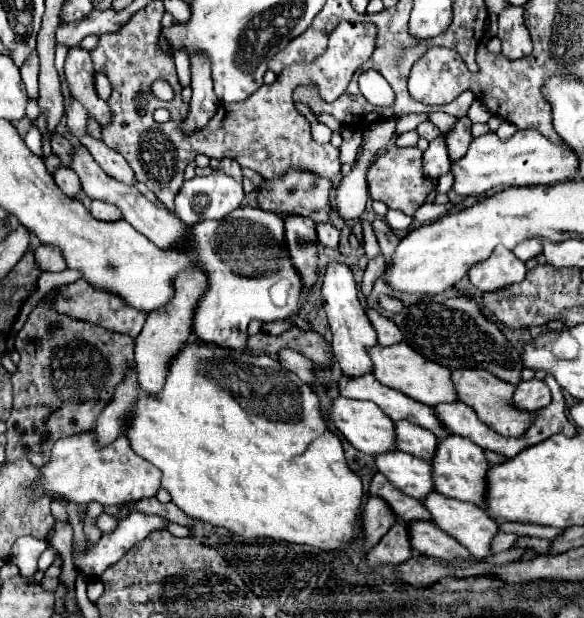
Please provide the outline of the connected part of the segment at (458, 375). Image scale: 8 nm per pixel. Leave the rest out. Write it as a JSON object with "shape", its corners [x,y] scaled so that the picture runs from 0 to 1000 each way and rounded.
{"shape":[[[784,595],[774,599],[774,618],[784,638],[784,647],[801,654],[829,686],[836,686],[839,693],[846,693],[849,699],[856,699],[860,706],[894,706],[894,699],[908,689],[911,676],[904,667],[890,667],[877,657],[877,638],[884,631],[884,625],[842,608],[836,599],[822,599],[822,595]]]}

